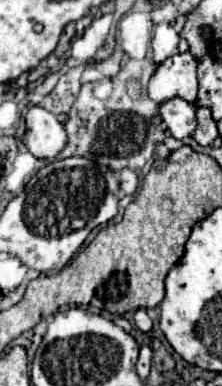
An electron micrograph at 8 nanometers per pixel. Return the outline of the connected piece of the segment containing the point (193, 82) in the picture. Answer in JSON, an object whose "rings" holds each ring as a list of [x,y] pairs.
{"rings":[[[190,50],[166,58],[162,64],[158,64],[156,72],[148,82],[150,98],[158,104],[174,96],[194,102],[198,94],[196,68],[198,68],[198,62]]]}

